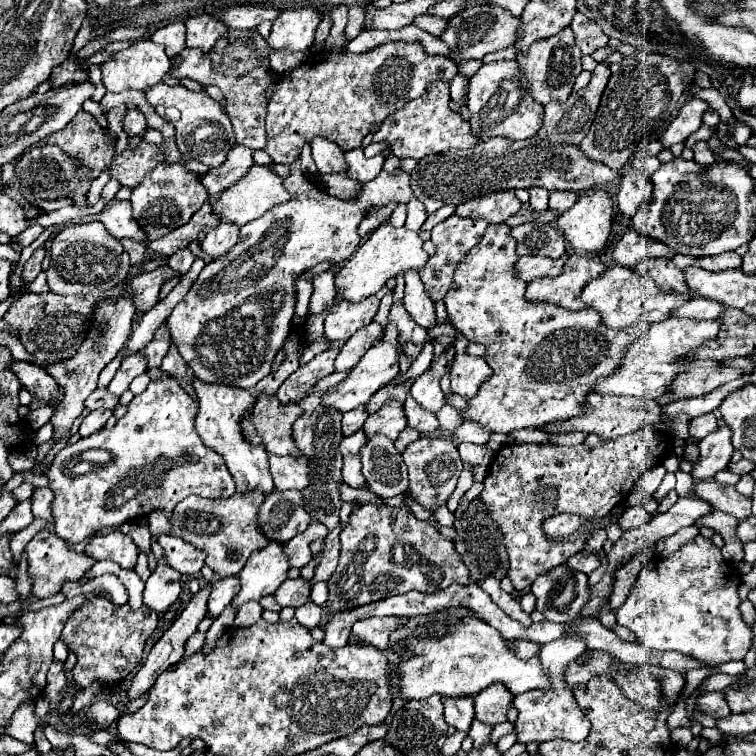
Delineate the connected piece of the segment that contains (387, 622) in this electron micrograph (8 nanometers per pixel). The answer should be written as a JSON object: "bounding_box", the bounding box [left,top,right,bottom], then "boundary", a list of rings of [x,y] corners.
{"bounding_box":[356,618,404,650],"boundary":[[[364,618],[356,622],[356,636],[366,644],[372,644],[380,650],[386,650],[390,640],[390,630],[404,624],[404,618]]]}

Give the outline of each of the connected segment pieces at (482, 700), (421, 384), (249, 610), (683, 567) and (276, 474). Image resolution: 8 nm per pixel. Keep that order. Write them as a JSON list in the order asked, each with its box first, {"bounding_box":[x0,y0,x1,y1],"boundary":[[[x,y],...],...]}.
[{"bounding_box":[474,684,512,726],"boundary":[[[492,684],[486,690],[482,690],[478,696],[474,696],[474,708],[476,708],[476,720],[496,726],[500,722],[506,722],[506,712],[512,702],[512,694],[502,684]]]},{"bounding_box":[410,356,446,412],"boundary":[[[440,356],[434,364],[432,364],[432,370],[418,376],[416,382],[412,384],[410,392],[412,392],[412,398],[424,406],[424,410],[428,412],[438,412],[446,402],[444,402],[444,394],[440,390],[440,378],[442,374],[446,372],[446,358]]]},{"bounding_box":[234,604,262,626],"boundary":[[[248,604],[244,606],[240,612],[236,612],[236,618],[234,618],[234,626],[250,626],[250,624],[256,624],[256,620],[262,618],[262,606],[254,606],[254,604]]]},{"bounding_box":[616,534,752,666],"boundary":[[[698,534],[670,558],[650,560],[642,566],[626,602],[620,606],[622,616],[618,616],[620,608],[616,610],[616,620],[632,630],[642,646],[652,650],[678,650],[708,666],[744,660],[752,632],[738,612],[738,584],[740,578],[722,558],[720,548]]]},{"bounding_box":[270,454,308,490],"boundary":[[[270,454],[270,472],[276,490],[302,490],[308,486],[308,458],[306,456],[274,456]]]}]

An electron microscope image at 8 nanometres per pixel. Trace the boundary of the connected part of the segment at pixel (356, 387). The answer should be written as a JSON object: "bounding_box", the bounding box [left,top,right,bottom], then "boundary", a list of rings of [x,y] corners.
{"bounding_box":[322,342,398,412],"boundary":[[[382,342],[374,348],[370,348],[364,358],[360,358],[360,362],[348,372],[348,376],[338,382],[334,386],[332,392],[326,392],[324,398],[322,398],[322,406],[324,408],[334,408],[338,412],[348,412],[348,410],[354,410],[358,408],[360,404],[366,404],[370,400],[370,396],[382,386],[386,384],[390,378],[394,378],[398,374],[398,358],[396,358],[396,348],[388,342]]]}

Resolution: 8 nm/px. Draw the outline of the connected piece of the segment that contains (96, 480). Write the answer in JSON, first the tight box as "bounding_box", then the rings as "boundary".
{"bounding_box":[46,378,236,544],"boundary":[[[176,378],[152,380],[142,394],[134,396],[128,404],[126,416],[122,416],[114,428],[100,428],[98,432],[60,450],[46,472],[50,480],[48,488],[54,492],[54,532],[60,538],[78,544],[104,526],[116,526],[126,520],[140,518],[152,508],[162,508],[170,514],[172,508],[190,494],[204,498],[230,498],[236,492],[232,474],[228,474],[222,456],[200,440],[194,430],[194,418],[196,402],[180,388]]]}

